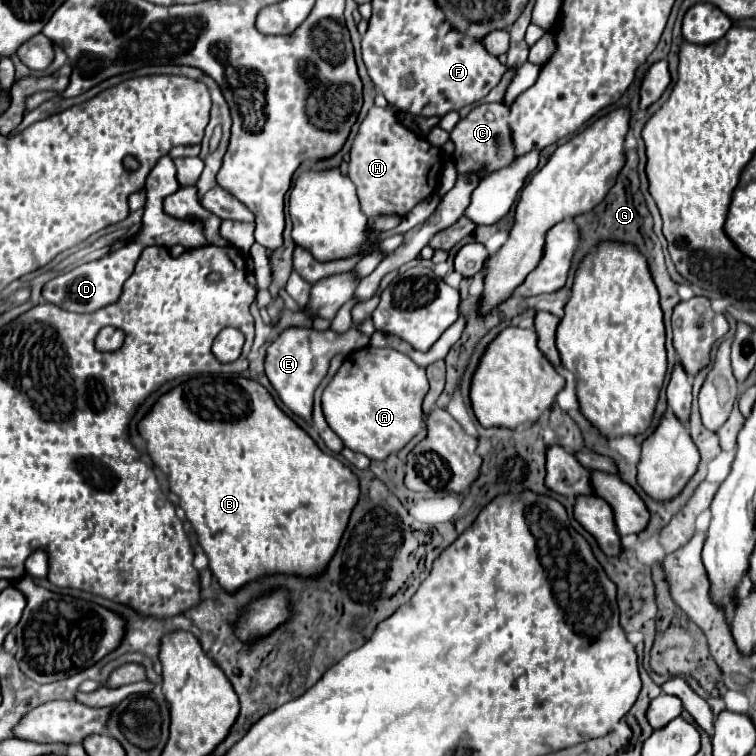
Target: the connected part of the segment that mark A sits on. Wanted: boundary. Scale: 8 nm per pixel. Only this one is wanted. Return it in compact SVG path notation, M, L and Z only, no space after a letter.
M366 346L352 352L342 362L336 376L324 388L322 410L328 426L340 436L346 448L352 452L366 454L370 460L386 460L390 454L400 452L422 428L422 400L428 394L426 370L412 362L406 354L394 348L374 348Z

